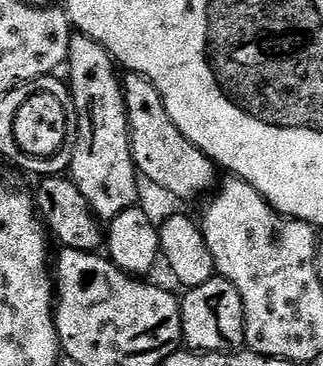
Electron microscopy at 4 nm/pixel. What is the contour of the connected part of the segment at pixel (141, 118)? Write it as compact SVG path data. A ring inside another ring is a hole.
M127 72L122 82L131 131L131 153L140 177L147 179L148 176L157 187L164 188L179 200L191 200L202 192L210 193L217 184L217 165L200 148L193 146L181 130L177 130L165 110L165 102L157 86L153 86L147 76L136 72Z

